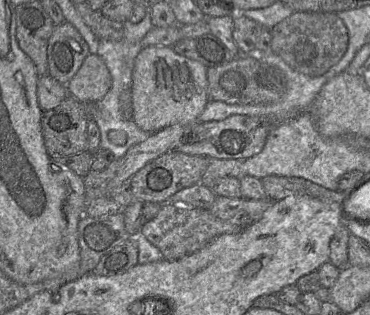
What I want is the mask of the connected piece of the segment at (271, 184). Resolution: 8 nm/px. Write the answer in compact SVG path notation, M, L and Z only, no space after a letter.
M270 175L260 179L265 196L273 201L292 195L307 195L324 201L337 209L340 214L345 213L342 207L344 199L351 191L329 190L318 184L298 177L284 177Z

